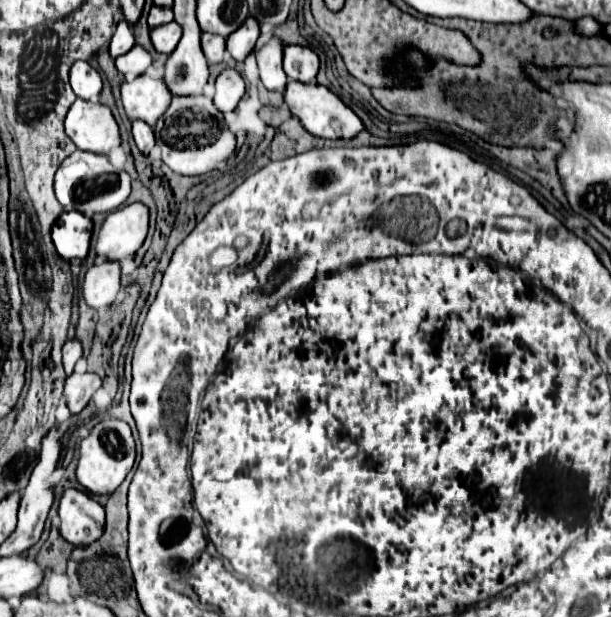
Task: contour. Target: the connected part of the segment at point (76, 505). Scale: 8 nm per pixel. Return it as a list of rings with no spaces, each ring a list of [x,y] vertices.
[[[79,489],[63,491],[59,501],[59,519],[59,533],[71,545],[89,545],[89,541],[101,537],[105,527],[105,511],[101,503]]]

